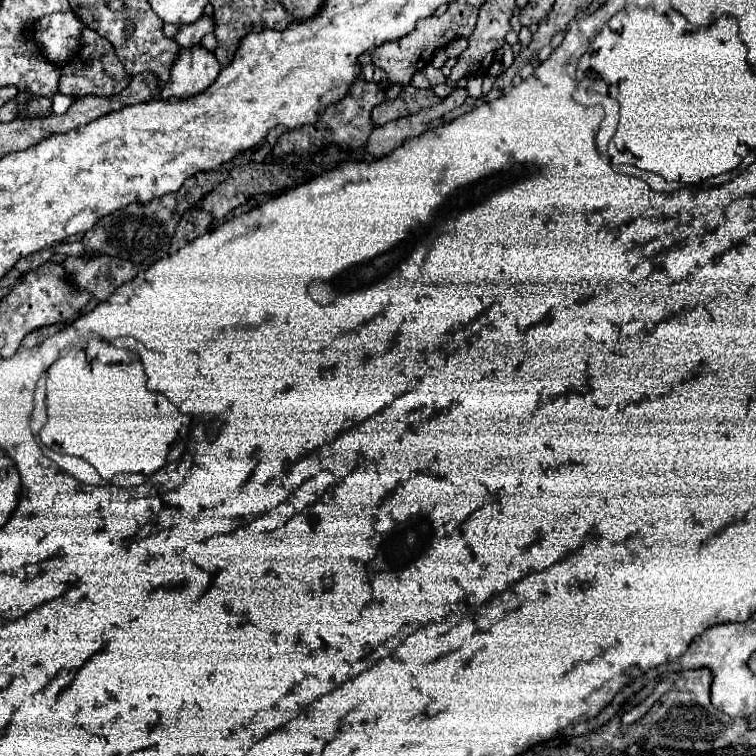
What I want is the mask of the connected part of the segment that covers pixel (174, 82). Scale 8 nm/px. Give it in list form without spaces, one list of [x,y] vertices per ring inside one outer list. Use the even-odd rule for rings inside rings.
[[[193,45],[189,49],[179,49],[171,67],[171,77],[161,89],[161,99],[197,95],[217,79],[219,71],[219,61],[205,47]]]

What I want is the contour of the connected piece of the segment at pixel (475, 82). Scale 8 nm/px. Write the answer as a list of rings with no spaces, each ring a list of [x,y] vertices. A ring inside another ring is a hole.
[[[467,77],[467,85],[465,85],[465,89],[467,89],[469,97],[479,99],[479,97],[483,95],[483,93],[481,93],[481,83],[483,83],[481,77]]]

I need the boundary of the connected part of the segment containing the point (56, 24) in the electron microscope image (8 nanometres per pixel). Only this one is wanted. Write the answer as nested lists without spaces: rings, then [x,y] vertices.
[[[51,13],[37,21],[35,41],[49,61],[63,65],[79,49],[81,21],[73,13]]]

